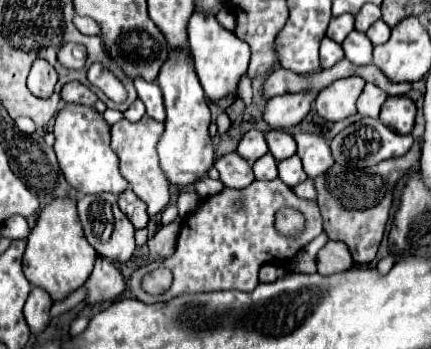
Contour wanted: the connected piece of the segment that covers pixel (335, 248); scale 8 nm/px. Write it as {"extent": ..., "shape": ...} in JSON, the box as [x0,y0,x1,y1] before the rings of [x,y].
{"extent":[318,240,354,276],"shape":[[[330,240],[320,252],[318,252],[318,272],[328,276],[336,272],[350,270],[354,266],[352,254],[344,242]]]}

